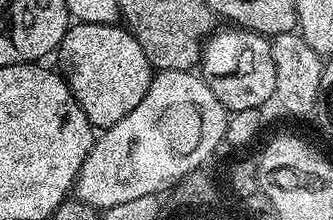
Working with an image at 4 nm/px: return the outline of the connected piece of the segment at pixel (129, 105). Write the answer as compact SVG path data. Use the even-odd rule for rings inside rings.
M120 23L115 25L69 24L58 50L59 57L58 69L64 82L70 87L74 99L78 99L82 111L86 111L86 119L90 119L92 126L100 131L118 123L118 119L126 119L126 115L130 115L130 111L134 111L134 107L138 107L138 103L142 103L142 95L146 95L154 76L152 65L146 59L146 51L142 51L138 39L134 39L131 31Z

